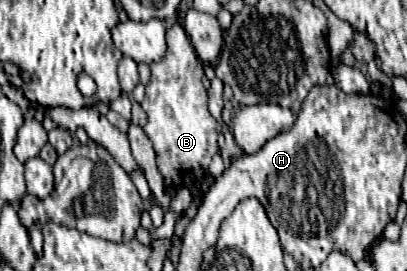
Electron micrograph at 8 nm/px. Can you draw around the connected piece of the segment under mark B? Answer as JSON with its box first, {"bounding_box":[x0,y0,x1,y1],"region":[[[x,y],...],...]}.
{"bounding_box":[141,23,221,191],"region":[[[175,23],[167,31],[167,53],[165,53],[163,61],[151,63],[151,79],[147,83],[145,99],[141,103],[141,107],[147,113],[147,125],[143,127],[143,131],[147,133],[149,141],[153,143],[157,169],[163,175],[165,187],[169,191],[175,191],[179,187],[191,187],[191,185],[199,183],[205,177],[213,155],[217,153],[217,133],[221,129],[221,123],[217,123],[207,109],[207,91],[205,91],[201,79],[203,79],[203,65],[193,49],[187,33],[183,31],[183,27],[179,23]]]}

